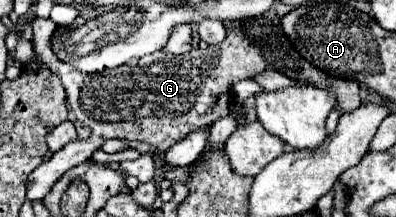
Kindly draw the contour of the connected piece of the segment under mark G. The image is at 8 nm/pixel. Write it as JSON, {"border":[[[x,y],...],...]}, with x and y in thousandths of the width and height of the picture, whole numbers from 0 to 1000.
{"border":[[[91,78],[81,97],[86,180],[81,207],[101,253],[106,290],[141,336],[167,410],[172,475],[192,521],[197,558],[232,594],[232,622],[212,650],[182,650],[152,696],[131,705],[126,733],[106,742],[71,816],[66,908],[76,926],[111,917],[131,853],[172,779],[212,751],[268,641],[318,641],[318,650],[364,650],[384,677],[419,696],[444,650],[465,641],[480,604],[505,585],[535,585],[535,567],[576,521],[581,465],[551,475],[561,429],[581,429],[586,392],[606,364],[631,364],[646,336],[672,318],[662,253],[611,152],[576,152],[571,189],[556,207],[530,207],[520,235],[480,235],[460,263],[419,253],[394,235],[359,263],[343,300],[308,300],[278,336],[197,336],[172,290],[152,281],[126,226],[126,161],[136,152],[141,106],[131,88]]]}

